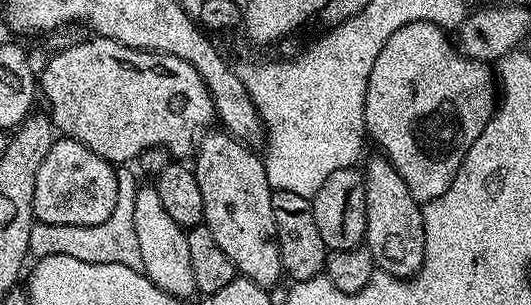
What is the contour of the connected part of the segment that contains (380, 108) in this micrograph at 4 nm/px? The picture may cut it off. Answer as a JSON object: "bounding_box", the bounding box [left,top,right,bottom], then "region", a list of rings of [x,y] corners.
{"bounding_box":[365,20,499,202],"region":[[[426,20],[411,22],[407,26],[399,26],[399,30],[395,30],[395,34],[391,34],[391,38],[387,38],[387,46],[383,46],[383,50],[379,50],[379,58],[375,58],[375,66],[371,66],[371,78],[367,82],[367,98],[365,99],[365,130],[368,139],[372,143],[374,140],[382,148],[378,149],[383,153],[385,159],[391,162],[391,166],[395,170],[399,170],[399,178],[403,178],[403,182],[407,182],[407,190],[411,190],[413,197],[419,202],[428,202],[439,198],[439,194],[443,194],[447,190],[447,186],[451,186],[467,150],[473,145],[475,138],[479,138],[479,134],[483,134],[483,126],[487,126],[487,122],[493,116],[493,110],[498,100],[499,88],[495,83],[495,72],[486,61],[473,60],[470,56],[463,55],[451,39],[450,33],[439,27],[438,24],[432,24]]]}

